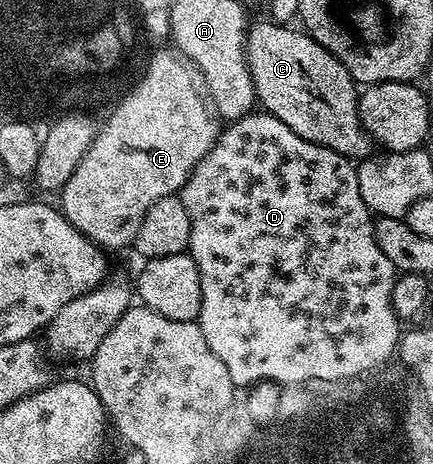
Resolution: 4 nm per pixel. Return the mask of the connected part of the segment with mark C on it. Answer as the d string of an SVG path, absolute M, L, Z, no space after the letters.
M252 22L246 33L245 54L258 106L277 121L285 121L305 141L325 145L352 161L368 158L373 143L359 123L357 84L345 65L306 31L266 22Z

